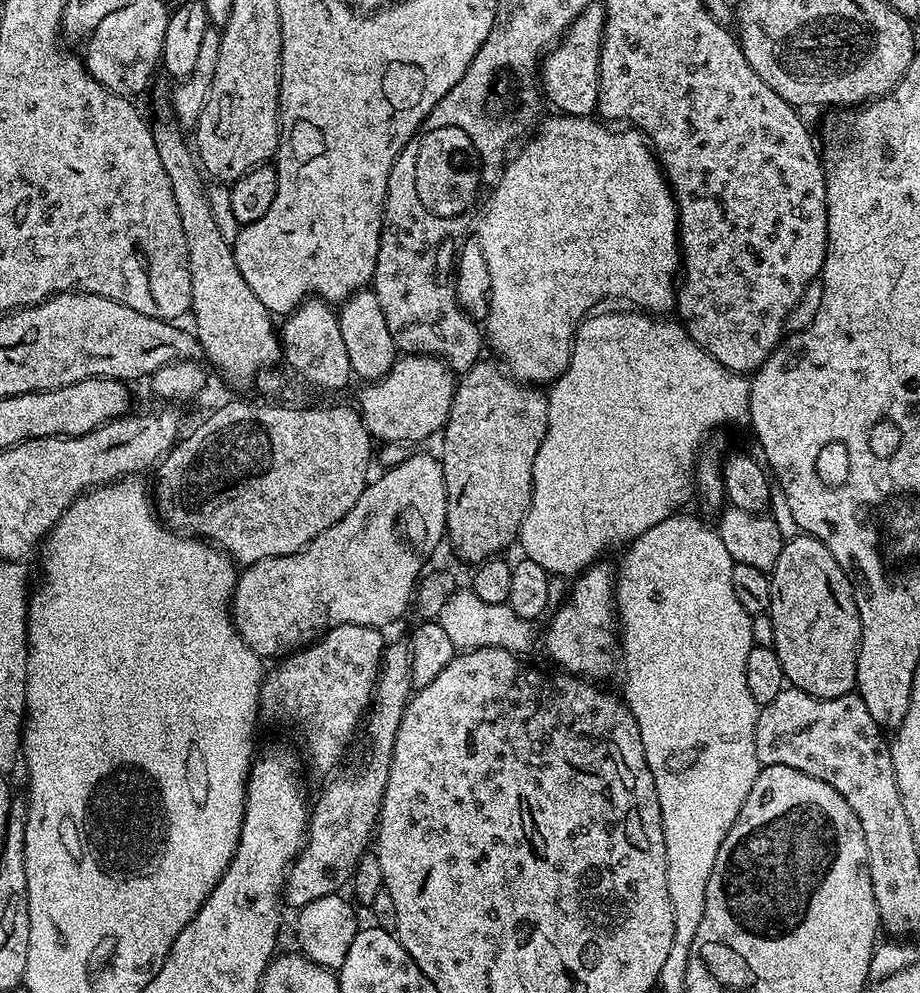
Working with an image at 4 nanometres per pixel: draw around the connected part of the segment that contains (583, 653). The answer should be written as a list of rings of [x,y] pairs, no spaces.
[[[595,562],[580,572],[571,581],[567,600],[551,613],[552,621],[544,632],[544,648],[553,660],[553,665],[573,676],[591,678],[593,681],[603,681],[603,676],[608,676],[618,668],[617,624],[618,609],[616,607],[616,577],[613,565]]]

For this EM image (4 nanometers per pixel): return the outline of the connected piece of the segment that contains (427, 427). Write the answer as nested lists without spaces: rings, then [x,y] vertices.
[[[404,354],[380,380],[365,383],[358,411],[366,430],[376,442],[413,442],[441,431],[448,423],[454,376],[443,360],[434,356]]]

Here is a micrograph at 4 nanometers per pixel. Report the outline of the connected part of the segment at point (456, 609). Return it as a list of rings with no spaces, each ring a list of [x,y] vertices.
[[[471,589],[453,591],[442,604],[436,622],[449,635],[450,642],[459,651],[476,648],[506,648],[517,654],[524,654],[532,644],[531,621],[519,618],[507,603],[490,603],[481,600]]]

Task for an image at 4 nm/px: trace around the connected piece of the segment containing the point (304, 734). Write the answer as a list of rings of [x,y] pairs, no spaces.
[[[343,624],[334,626],[319,640],[291,653],[267,669],[260,683],[259,715],[276,724],[289,724],[300,731],[300,740],[304,743],[304,752],[316,772],[332,774],[341,767],[340,759],[348,752],[352,739],[357,739],[358,729],[372,706],[372,694],[376,691],[376,679],[380,677],[380,659],[384,657],[386,647],[385,633],[378,628]]]

